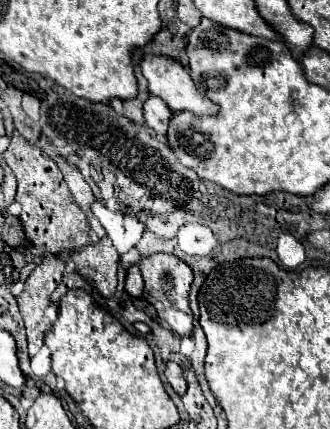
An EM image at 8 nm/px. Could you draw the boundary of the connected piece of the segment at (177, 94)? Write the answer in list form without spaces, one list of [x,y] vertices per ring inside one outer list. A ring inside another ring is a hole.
[[[144,56],[140,60],[140,68],[150,84],[150,94],[162,98],[172,112],[188,110],[198,116],[214,116],[218,112],[216,102],[202,96],[196,90],[188,70],[172,58]]]

